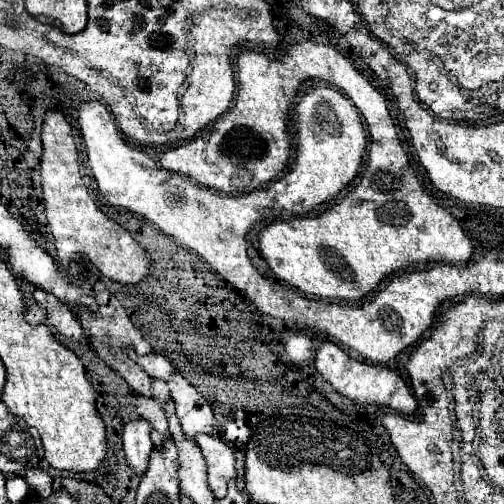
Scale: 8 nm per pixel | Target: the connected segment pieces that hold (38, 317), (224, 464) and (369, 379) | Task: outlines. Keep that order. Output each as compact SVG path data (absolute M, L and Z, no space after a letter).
M28 302L28 310L26 310L26 322L32 326L44 324L46 322L46 310L40 308L36 302Z
M198 434L196 436L198 446L202 450L202 456L206 460L206 468L208 468L208 488L212 490L212 494L216 498L224 498L226 496L226 484L230 480L238 478L236 472L236 458L232 448L214 436L208 434Z
M324 342L320 346L320 350L316 352L316 368L324 376L324 380L328 380L340 394L344 394L346 398L350 398L356 404L386 406L386 408L390 406L390 410L400 412L400 414L414 414L418 408L416 398L410 394L406 382L394 370L358 362L332 342Z

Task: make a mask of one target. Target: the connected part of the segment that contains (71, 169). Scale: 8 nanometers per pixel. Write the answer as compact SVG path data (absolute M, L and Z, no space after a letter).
M50 110L44 116L42 124L42 158L40 158L40 176L42 176L42 200L46 206L46 218L52 228L58 262L62 268L68 268L68 262L76 256L86 256L104 276L120 284L138 284L148 276L150 258L140 248L140 244L114 220L106 218L100 208L90 198L78 168L78 152L74 144L72 128L66 122L64 114Z

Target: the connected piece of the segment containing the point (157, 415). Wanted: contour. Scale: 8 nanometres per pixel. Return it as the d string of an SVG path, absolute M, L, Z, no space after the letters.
M152 378L152 396L144 398L134 394L134 412L138 418L144 418L152 426L152 442L156 448L162 448L164 440L168 438L168 422L164 416L164 404L170 392L164 380Z

